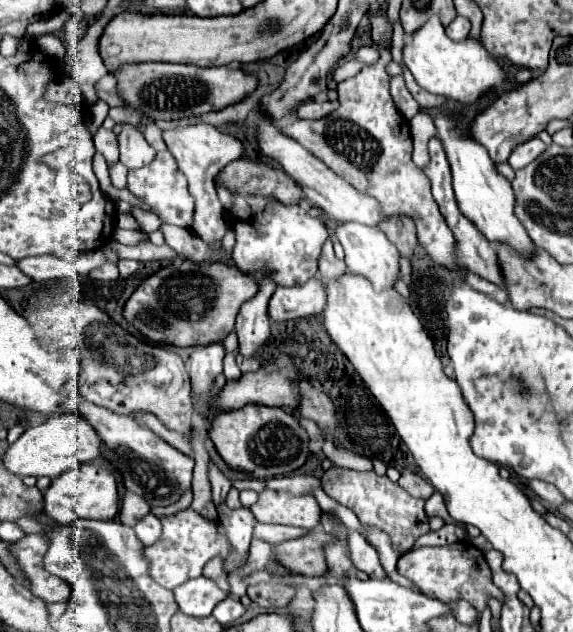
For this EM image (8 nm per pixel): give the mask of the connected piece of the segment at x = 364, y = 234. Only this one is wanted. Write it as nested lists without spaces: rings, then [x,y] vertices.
[[[341,224],[341,226],[337,226],[335,236],[345,250],[345,264],[349,268],[349,272],[361,274],[367,280],[371,280],[375,290],[393,288],[393,282],[399,276],[399,252],[393,246],[393,242],[389,242],[389,238],[379,228],[371,228],[365,224],[359,224],[359,226],[357,224]]]

